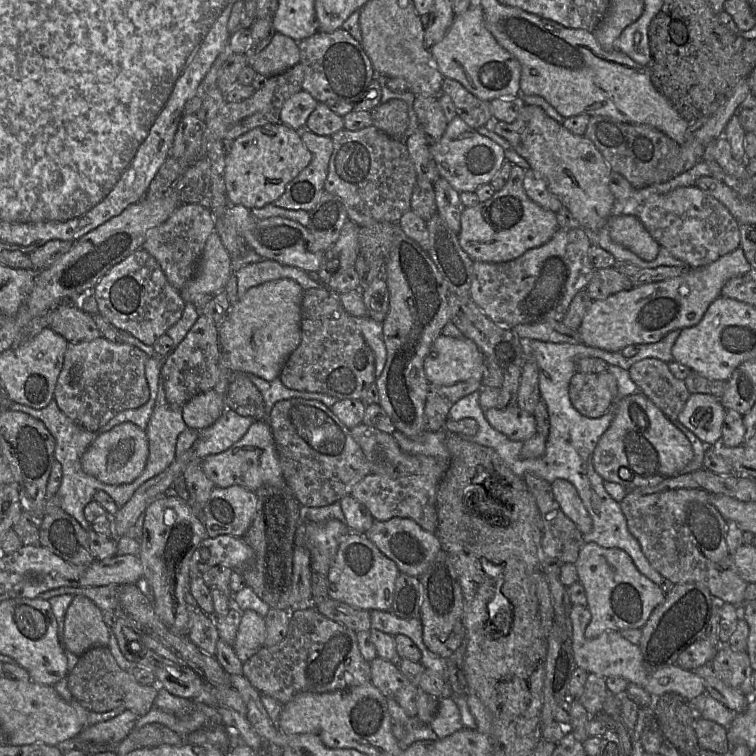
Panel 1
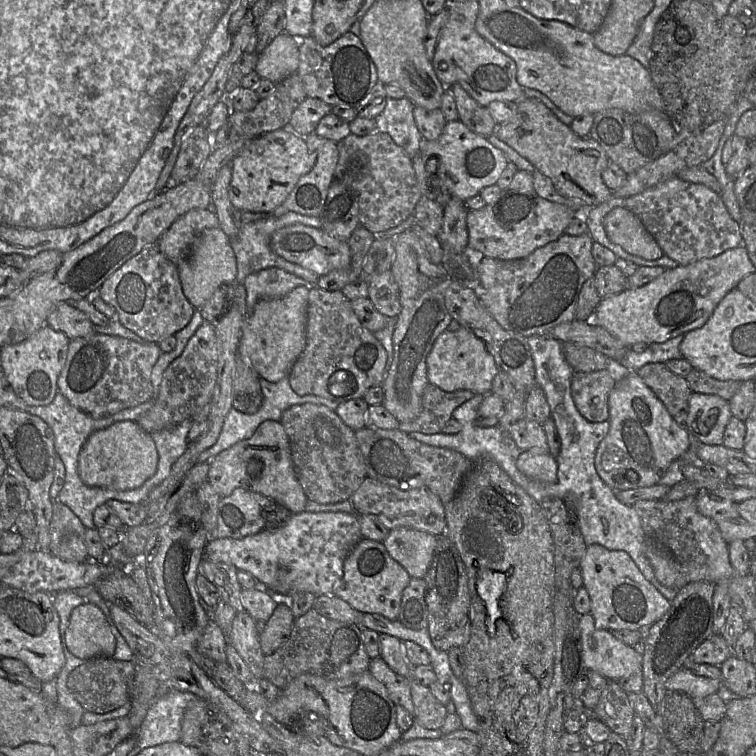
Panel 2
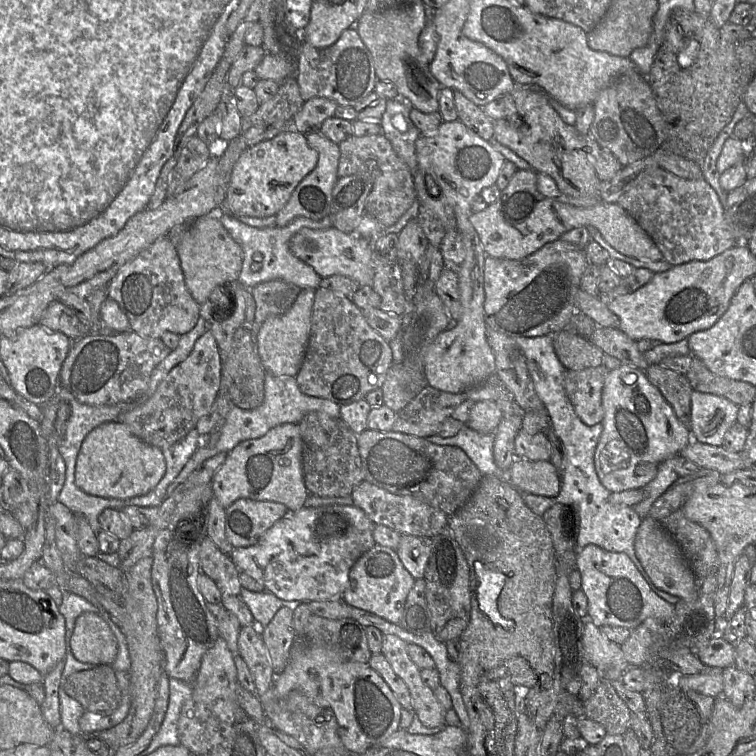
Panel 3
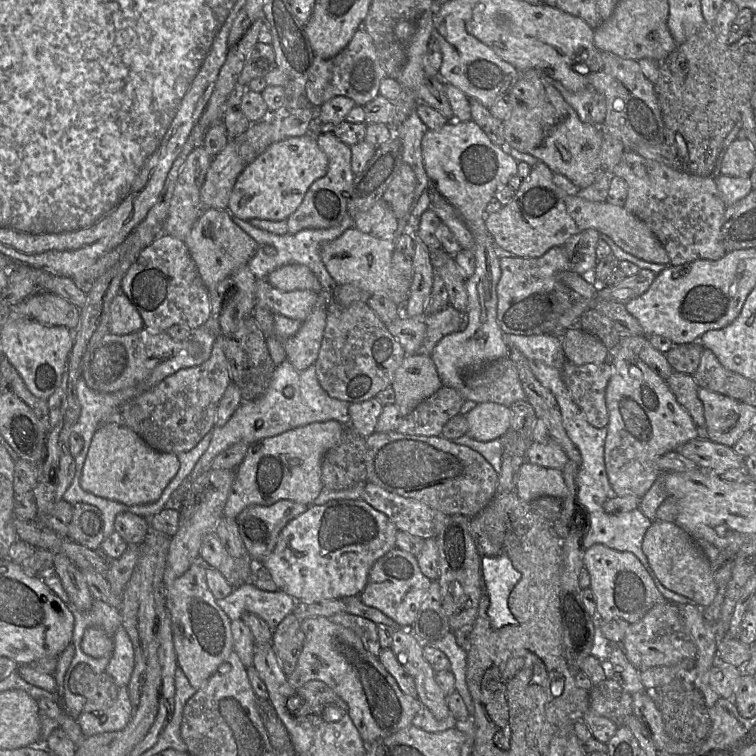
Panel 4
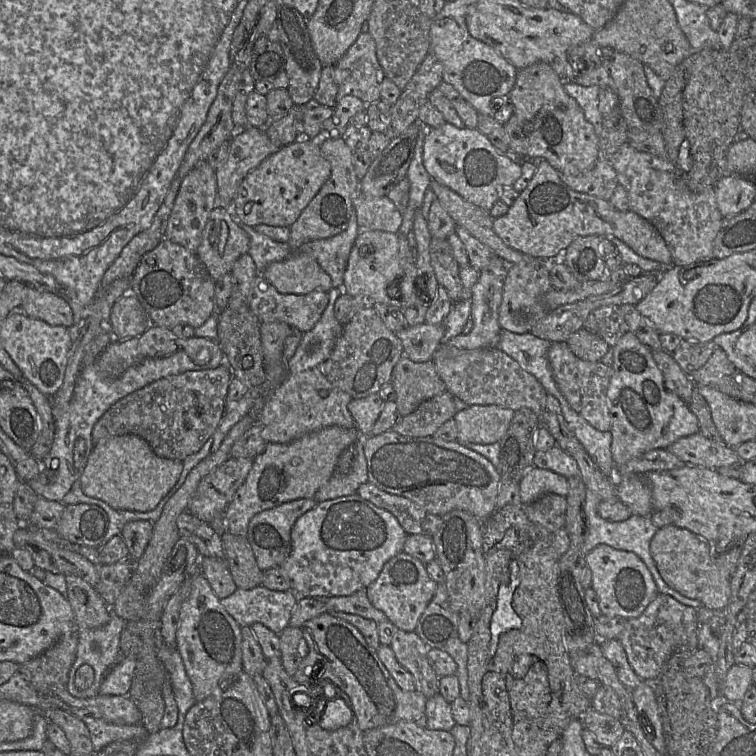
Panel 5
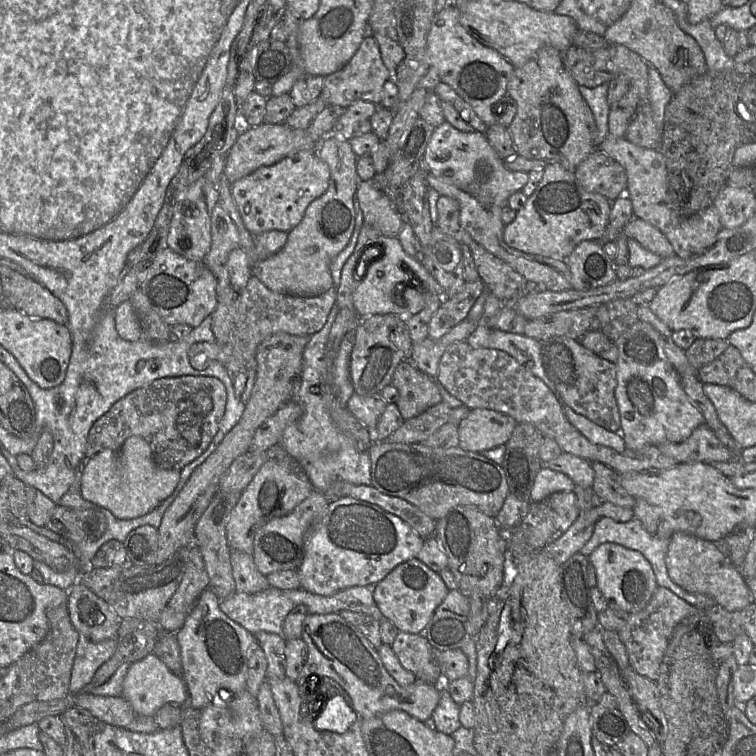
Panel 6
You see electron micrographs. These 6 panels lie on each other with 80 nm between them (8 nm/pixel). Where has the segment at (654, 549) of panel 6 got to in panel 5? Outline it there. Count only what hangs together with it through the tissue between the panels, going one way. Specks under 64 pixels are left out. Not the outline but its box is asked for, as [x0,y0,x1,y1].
[583,489,704,609]

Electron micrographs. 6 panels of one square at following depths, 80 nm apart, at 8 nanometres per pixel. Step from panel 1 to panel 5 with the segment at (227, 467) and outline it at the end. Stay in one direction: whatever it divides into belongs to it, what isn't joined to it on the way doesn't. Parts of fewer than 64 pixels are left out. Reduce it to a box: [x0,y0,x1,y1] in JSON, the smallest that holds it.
[224,426,359,537]

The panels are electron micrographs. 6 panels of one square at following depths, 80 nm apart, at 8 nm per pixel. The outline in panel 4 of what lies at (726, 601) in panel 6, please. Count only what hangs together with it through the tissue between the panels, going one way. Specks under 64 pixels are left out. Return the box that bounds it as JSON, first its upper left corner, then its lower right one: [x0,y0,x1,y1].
[642,520,718,608]

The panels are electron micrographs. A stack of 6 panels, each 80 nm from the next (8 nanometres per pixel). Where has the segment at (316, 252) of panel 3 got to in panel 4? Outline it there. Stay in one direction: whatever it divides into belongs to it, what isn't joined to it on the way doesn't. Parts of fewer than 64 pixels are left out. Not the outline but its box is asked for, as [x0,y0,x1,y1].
[320,227,412,308]

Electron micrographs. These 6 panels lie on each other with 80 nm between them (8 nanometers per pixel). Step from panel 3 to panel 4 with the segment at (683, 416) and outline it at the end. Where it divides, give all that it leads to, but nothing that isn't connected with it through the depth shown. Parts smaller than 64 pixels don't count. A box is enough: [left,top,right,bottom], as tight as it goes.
[666,371,708,439]

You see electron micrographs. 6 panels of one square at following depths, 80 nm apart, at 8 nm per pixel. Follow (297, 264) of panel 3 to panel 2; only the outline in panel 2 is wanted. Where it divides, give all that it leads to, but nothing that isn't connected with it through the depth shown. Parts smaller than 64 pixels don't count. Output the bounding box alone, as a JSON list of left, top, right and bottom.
[230,215,319,284]

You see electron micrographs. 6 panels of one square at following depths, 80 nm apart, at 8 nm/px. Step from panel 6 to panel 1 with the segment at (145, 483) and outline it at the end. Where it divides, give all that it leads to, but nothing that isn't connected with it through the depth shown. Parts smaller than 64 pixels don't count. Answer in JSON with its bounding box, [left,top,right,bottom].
[81,422,149,485]

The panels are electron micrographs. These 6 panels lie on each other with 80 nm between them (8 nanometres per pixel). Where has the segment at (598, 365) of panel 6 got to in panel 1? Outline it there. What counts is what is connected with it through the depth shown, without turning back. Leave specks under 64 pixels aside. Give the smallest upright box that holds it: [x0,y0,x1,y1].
[569,370,617,418]

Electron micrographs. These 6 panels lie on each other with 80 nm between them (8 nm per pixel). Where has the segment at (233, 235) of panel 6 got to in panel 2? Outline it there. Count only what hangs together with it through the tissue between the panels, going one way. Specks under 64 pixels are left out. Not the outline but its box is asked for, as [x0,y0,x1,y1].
[177,227,237,309]

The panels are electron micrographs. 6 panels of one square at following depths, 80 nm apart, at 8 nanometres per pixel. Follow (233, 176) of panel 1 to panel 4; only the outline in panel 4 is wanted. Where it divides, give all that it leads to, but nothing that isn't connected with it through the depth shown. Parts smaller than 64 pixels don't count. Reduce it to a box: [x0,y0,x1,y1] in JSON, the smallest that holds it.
[229,134,327,221]

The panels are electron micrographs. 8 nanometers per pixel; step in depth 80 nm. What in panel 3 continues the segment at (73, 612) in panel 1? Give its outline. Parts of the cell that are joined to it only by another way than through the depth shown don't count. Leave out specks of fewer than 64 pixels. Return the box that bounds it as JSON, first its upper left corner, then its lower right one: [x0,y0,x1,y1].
[70,613,118,665]

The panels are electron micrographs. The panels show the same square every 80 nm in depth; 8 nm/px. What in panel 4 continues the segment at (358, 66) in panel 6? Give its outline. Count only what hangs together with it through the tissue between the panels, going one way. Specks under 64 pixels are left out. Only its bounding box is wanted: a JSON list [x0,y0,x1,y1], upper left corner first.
[305,29,386,108]

